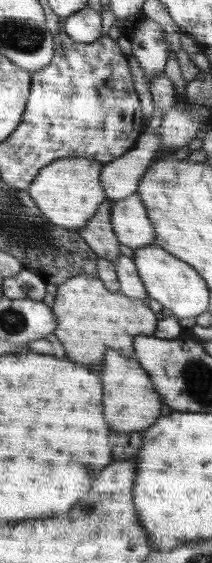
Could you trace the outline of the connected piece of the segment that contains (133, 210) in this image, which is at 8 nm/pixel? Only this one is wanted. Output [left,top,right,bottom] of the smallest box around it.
[111,192,155,250]

